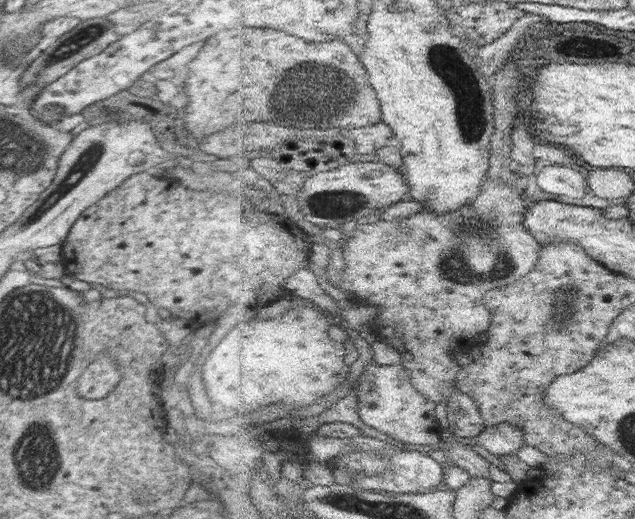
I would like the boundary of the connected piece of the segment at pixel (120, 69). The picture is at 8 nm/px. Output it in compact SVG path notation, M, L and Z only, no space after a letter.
M135 31L117 43L109 45L103 53L91 56L87 61L83 60L77 67L70 69L65 75L56 79L53 83L40 89L35 97L33 107L29 109L30 114L38 119L40 123L55 126L56 123L66 115L80 113L81 109L89 107L92 103L97 103L103 99L110 98L123 89L135 85L141 73L151 69L155 63L167 59L173 55L177 49L157 49L153 45L155 41L147 37L143 31Z

